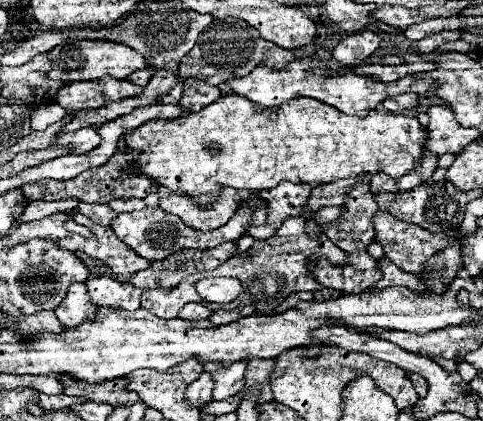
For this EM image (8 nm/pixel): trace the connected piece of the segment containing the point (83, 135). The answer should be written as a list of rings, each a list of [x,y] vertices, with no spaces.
[[[93,127],[77,129],[77,131],[71,131],[71,133],[57,137],[55,145],[59,145],[59,147],[71,145],[71,153],[83,155],[83,153],[89,153],[93,147],[99,145],[99,133]]]

